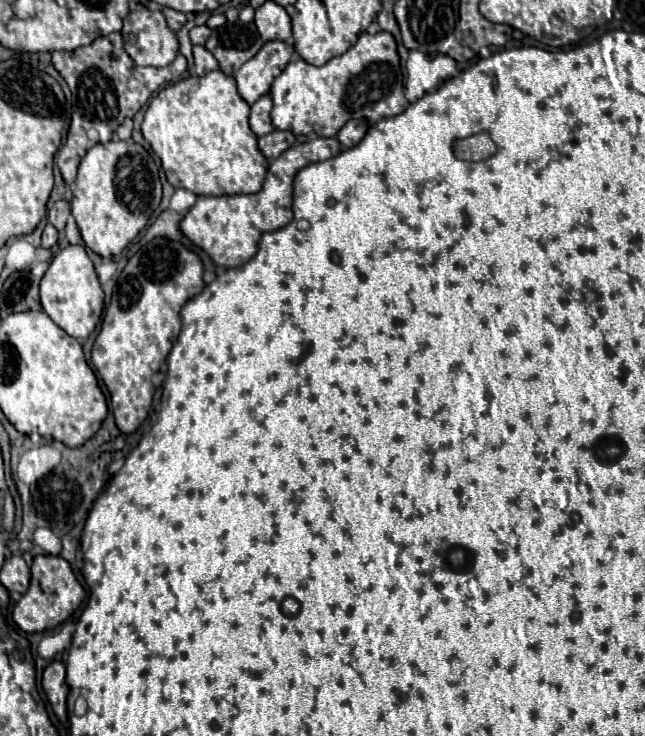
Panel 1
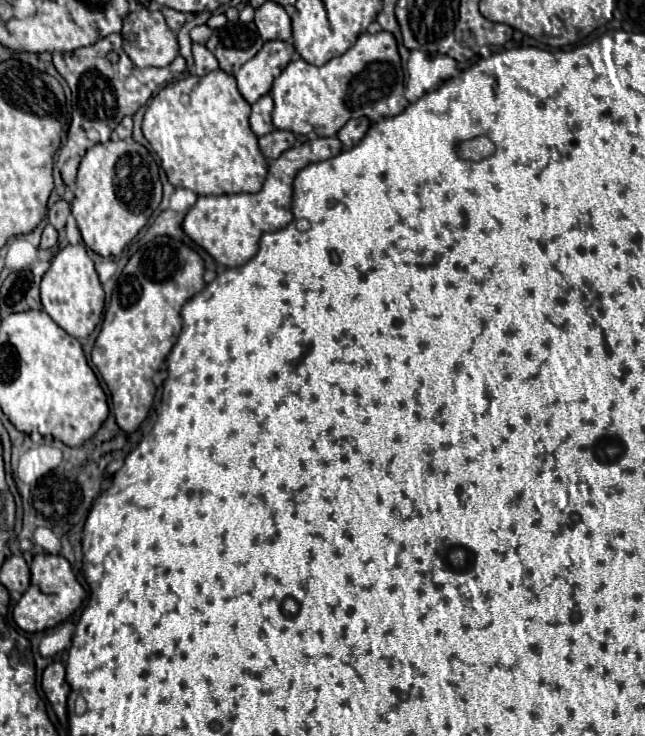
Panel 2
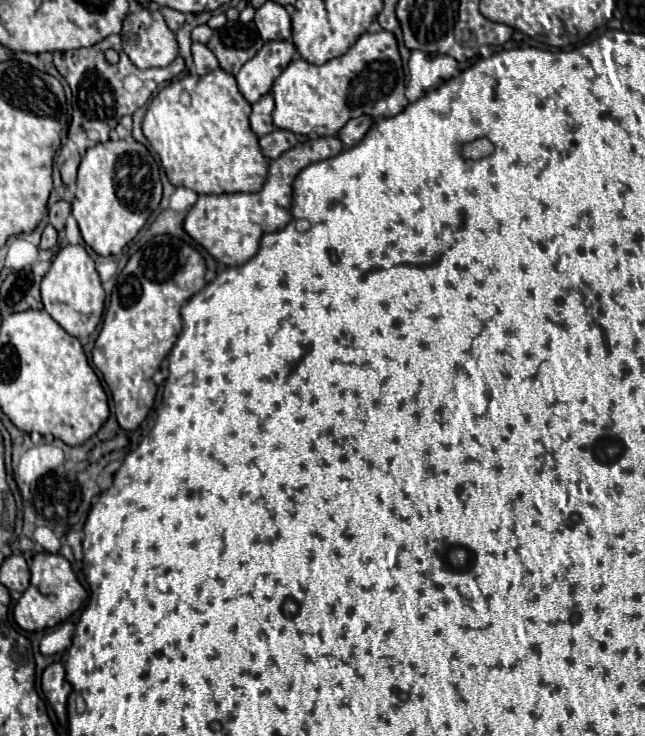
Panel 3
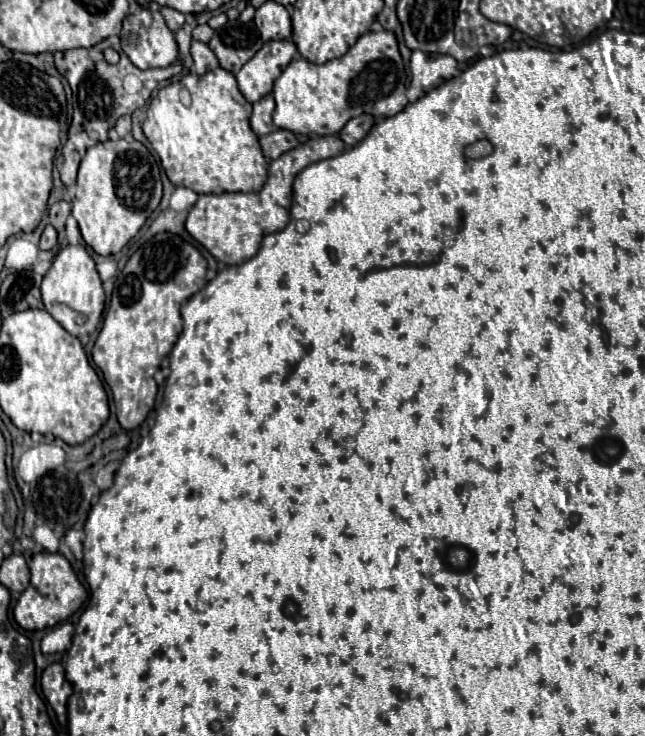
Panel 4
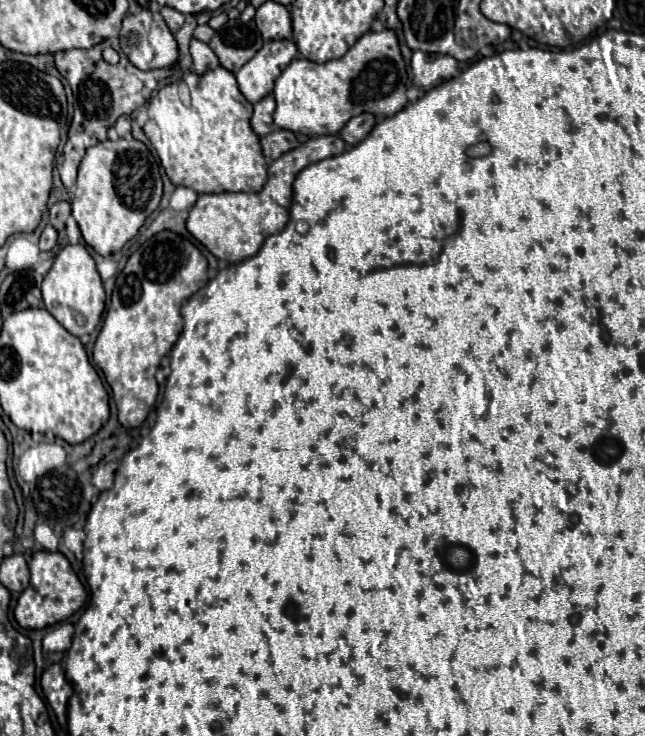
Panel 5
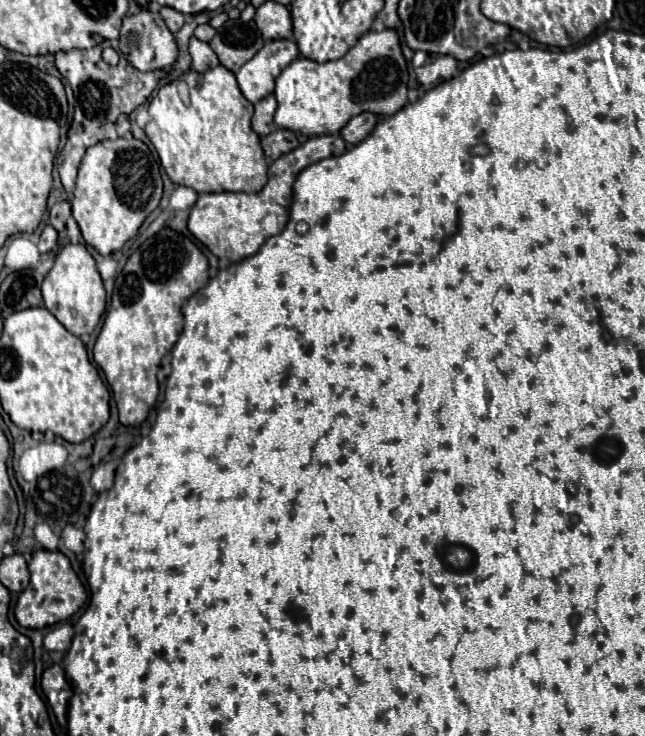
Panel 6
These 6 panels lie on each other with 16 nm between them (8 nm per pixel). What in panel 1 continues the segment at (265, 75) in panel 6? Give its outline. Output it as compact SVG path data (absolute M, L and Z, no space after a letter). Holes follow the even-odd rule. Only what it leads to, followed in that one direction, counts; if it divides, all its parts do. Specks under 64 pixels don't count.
M266 42L260 52L234 74L240 96L248 104L254 104L260 96L268 94L274 78L286 68L292 54L294 46L288 42Z

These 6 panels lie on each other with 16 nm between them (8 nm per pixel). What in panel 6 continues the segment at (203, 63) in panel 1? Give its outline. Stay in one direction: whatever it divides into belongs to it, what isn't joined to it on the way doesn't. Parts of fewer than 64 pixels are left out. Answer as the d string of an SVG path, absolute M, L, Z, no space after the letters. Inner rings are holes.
M196 36L190 38L190 56L192 56L192 68L196 72L206 72L214 66L218 66L218 56L216 52L210 48L208 42L198 40Z

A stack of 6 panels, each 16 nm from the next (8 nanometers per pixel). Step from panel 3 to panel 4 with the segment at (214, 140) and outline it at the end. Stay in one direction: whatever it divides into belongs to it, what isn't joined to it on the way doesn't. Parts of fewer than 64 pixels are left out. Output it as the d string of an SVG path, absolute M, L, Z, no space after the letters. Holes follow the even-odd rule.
M224 68L204 76L184 74L150 100L148 120L142 130L160 156L162 168L174 186L192 188L196 194L260 192L266 182L268 162L250 128L252 104L244 100L236 78ZM182 86L190 102L182 102Z

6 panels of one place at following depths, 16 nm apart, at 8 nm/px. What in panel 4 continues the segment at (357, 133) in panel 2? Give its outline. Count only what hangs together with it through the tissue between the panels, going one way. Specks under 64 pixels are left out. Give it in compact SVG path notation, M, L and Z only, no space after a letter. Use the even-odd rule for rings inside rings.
M368 114L356 116L356 118L352 118L352 120L340 130L340 138L342 138L344 144L348 144L348 146L356 146L356 144L370 132L372 126L374 126L374 116L368 116Z

